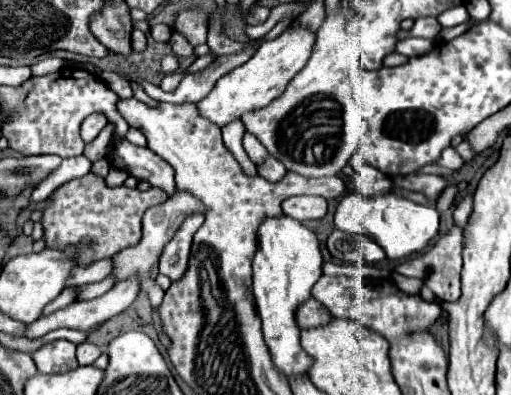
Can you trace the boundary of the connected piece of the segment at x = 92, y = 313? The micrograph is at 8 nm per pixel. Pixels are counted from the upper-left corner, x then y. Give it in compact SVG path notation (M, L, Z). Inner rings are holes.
M123 281L113 285L105 295L89 299L89 301L77 301L77 305L69 305L69 309L61 309L51 313L49 317L37 319L33 325L29 325L29 339L43 337L45 333L67 327L77 331L89 331L97 327L99 323L111 319L113 315L125 311L137 297L137 281Z

